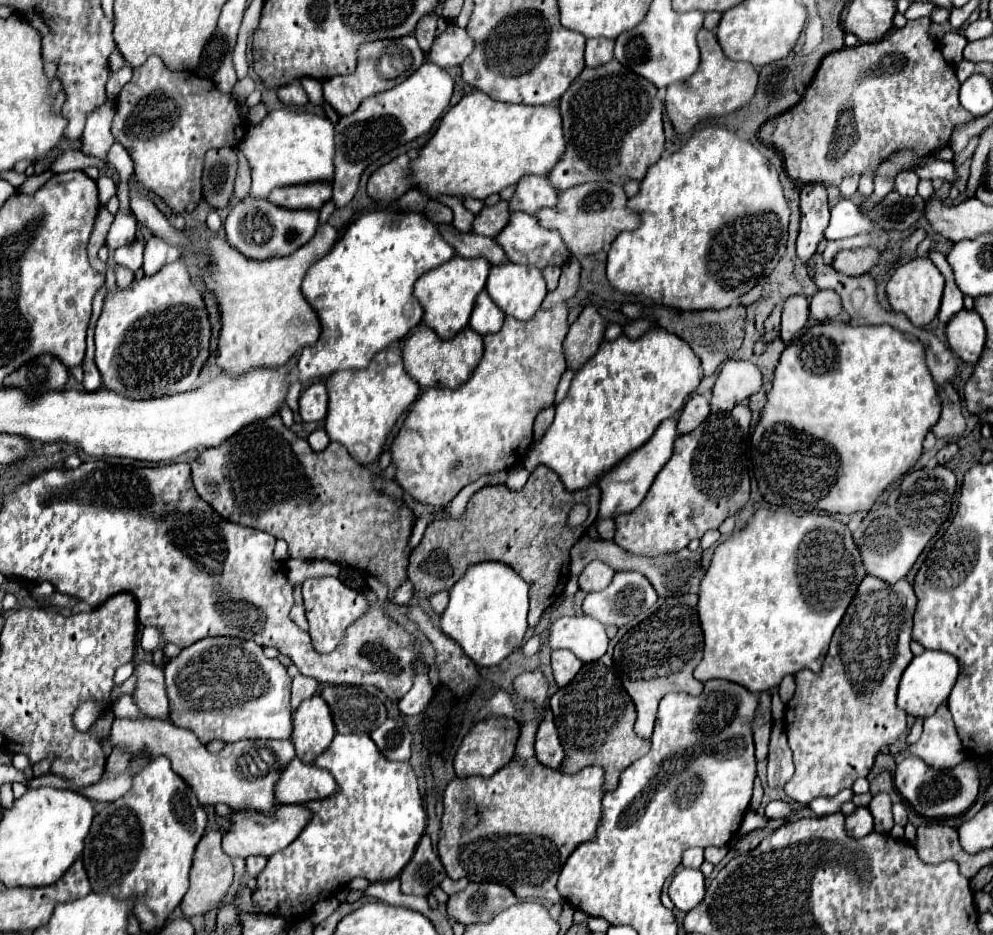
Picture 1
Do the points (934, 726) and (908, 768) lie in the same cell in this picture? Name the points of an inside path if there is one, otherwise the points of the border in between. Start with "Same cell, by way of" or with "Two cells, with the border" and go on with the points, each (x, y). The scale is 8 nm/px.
Two cells, with the border (896, 764), (901, 763), (905, 757), (914, 755), (916, 758), (921, 758), (933, 769), (951, 770), (965, 759)

